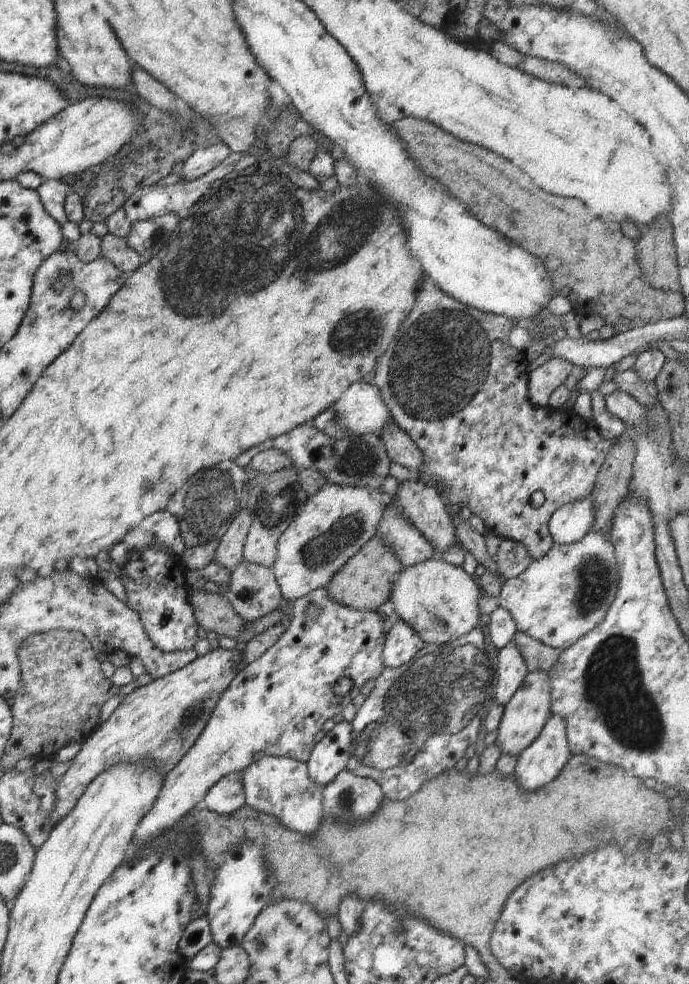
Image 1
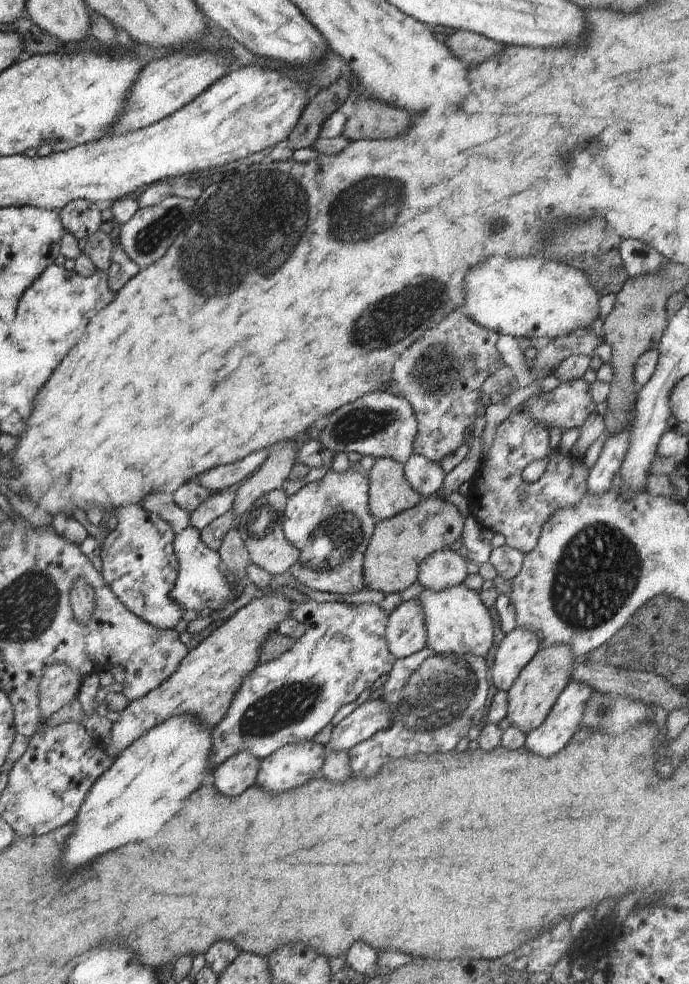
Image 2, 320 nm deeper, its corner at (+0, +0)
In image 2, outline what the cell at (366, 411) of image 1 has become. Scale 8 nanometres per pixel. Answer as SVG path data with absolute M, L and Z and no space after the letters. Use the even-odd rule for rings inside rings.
M385 389L369 392L337 408L328 415L326 427L317 440L334 455L339 452L358 452L362 456L374 456L376 459L388 457L404 465L413 454L418 425L411 404Z

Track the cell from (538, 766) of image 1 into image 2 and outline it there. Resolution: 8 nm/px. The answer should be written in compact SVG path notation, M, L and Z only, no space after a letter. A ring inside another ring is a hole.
M570 680L546 720L526 734L526 748L546 758L560 752L579 730L587 702L595 694L593 690L586 683Z

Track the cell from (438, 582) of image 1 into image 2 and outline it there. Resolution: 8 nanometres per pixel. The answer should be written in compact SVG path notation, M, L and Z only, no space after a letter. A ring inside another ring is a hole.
M462 583L445 591L423 589L416 599L424 613L429 649L443 655L475 655L478 658L485 658L490 652L494 642L492 618L477 592Z

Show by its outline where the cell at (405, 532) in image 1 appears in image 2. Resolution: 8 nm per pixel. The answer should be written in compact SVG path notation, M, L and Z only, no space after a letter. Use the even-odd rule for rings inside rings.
M444 549L426 557L419 566L419 581L424 589L445 591L462 584L469 575L465 556Z

